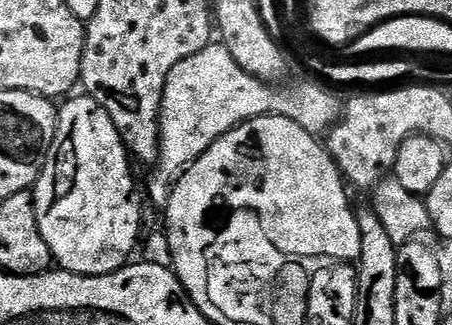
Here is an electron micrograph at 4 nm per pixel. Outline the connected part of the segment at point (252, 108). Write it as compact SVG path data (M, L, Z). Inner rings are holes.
M211 43L208 47L204 47L204 51L176 63L176 67L172 67L168 75L162 92L162 111L158 118L158 160L153 170L155 173L151 175L150 182L146 185L146 193L150 196L151 203L158 207L165 206L170 198L170 191L174 188L174 182L182 170L188 168L196 159L200 159L200 155L204 155L204 151L208 151L208 147L212 147L216 139L220 139L245 121L273 114L275 117L287 117L314 136L319 136L325 134L341 117L344 108L341 100L338 101L336 96L318 84L284 86L261 81L260 78L246 73L244 67L240 67L240 63L232 59L230 52L221 43Z

